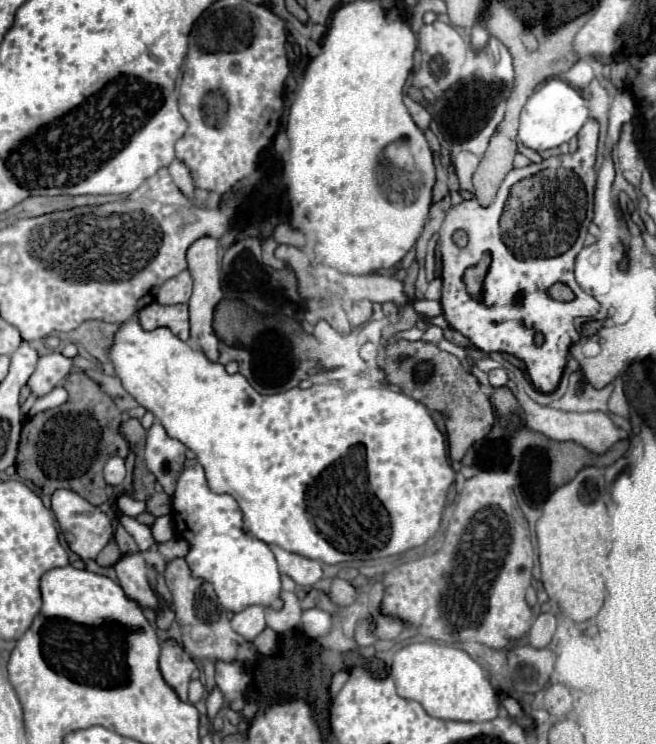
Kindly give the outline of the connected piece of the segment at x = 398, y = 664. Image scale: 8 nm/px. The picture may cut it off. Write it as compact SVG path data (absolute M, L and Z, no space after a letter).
M432 640L414 642L400 648L394 654L392 676L396 690L406 700L416 700L432 718L458 720L458 722L486 722L500 714L500 702L496 688L482 670L464 650L454 646L436 644Z

